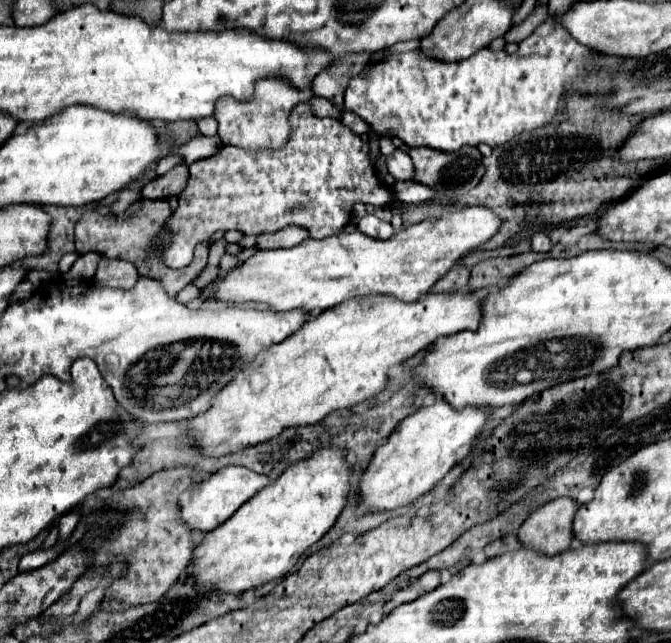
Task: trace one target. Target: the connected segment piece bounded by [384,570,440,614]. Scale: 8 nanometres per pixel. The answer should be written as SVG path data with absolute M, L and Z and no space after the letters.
M436 570L426 572L424 576L416 578L416 580L410 582L406 588L402 588L400 592L396 592L396 594L392 596L392 600L386 602L384 614L392 612L396 606L400 606L400 604L404 604L404 602L412 602L412 600L416 600L418 596L422 596L422 594L426 594L426 592L432 592L438 584L440 584L440 572L436 572Z

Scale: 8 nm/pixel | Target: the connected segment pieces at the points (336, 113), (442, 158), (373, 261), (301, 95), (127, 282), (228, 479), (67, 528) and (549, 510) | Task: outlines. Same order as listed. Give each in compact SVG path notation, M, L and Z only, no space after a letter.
M314 96L312 100L310 100L310 106L312 106L312 110L314 110L314 114L318 114L318 116L330 116L330 118L340 118L340 114L342 114L342 110L338 108L338 106L334 106L330 100L326 100L326 98L318 98L318 96Z
M462 146L456 152L438 152L432 148L410 148L410 158L416 168L416 180L438 188L438 192L456 186L474 188L484 176L482 154L474 146Z
M468 206L456 212L446 214L442 220L426 220L414 226L408 226L394 234L390 240L374 240L362 232L340 232L322 240L304 240L292 248L278 250L258 250L244 264L226 272L224 278L212 288L212 300L222 300L228 304L242 302L264 302L276 312L286 310L304 310L308 314L318 314L328 308L334 308L350 298L372 298L372 296L392 296L402 302L414 302L416 298L428 294L438 278L442 278L464 254L476 246L488 242L500 228L500 218L484 206Z
M264 78L256 82L254 96L248 102L238 102L230 96L222 96L214 106L214 118L218 122L218 136L222 144L232 144L238 148L246 148L252 152L258 150L280 150L292 136L290 112L296 104L306 102L310 98L310 90L298 90L290 86L290 82L282 78Z
M102 258L96 276L92 280L96 286L108 286L108 288L122 288L130 290L138 282L138 272L134 270L134 264L124 260L110 260Z
M226 466L180 494L180 520L194 532L210 532L218 528L222 522L226 522L244 502L248 502L256 492L260 492L268 484L270 480L264 474L252 472L244 466Z
M80 506L74 508L70 514L64 514L64 516L60 518L60 540L68 538L68 536L72 534L72 530L74 530L76 524L78 524L78 518L80 518Z
M554 498L534 510L518 530L518 540L526 548L534 548L544 556L554 556L570 548L572 520L578 506L570 498Z

